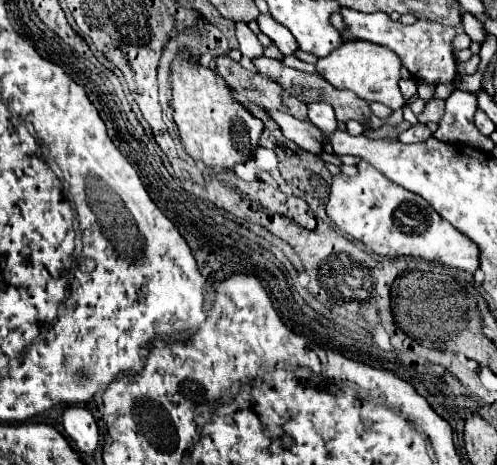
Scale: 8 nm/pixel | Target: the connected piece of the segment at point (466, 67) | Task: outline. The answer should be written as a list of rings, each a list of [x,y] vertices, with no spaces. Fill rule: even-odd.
[[[473,55],[469,61],[457,63],[457,73],[459,75],[473,75],[479,69],[479,61],[481,61],[481,57],[479,55]]]

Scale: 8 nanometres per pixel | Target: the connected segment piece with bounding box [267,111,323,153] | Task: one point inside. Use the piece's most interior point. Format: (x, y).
(303, 133)

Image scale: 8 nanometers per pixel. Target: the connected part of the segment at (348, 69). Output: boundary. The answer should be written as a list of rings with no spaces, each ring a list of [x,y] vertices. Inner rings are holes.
[[[345,41],[343,47],[335,49],[331,55],[319,59],[315,63],[317,73],[323,75],[335,89],[349,89],[357,97],[373,103],[379,101],[393,111],[401,109],[405,105],[405,99],[399,91],[399,69],[401,69],[401,59],[393,53],[387,51],[387,47],[379,47],[367,41]]]

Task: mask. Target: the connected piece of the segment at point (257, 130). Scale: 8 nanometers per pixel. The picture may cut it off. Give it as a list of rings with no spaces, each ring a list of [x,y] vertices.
[[[181,55],[171,65],[173,97],[171,105],[175,109],[175,123],[179,127],[181,143],[193,161],[201,161],[211,169],[231,171],[237,163],[253,159],[263,133],[263,123],[253,117],[239,101],[231,97],[227,83],[207,67],[189,61]]]

